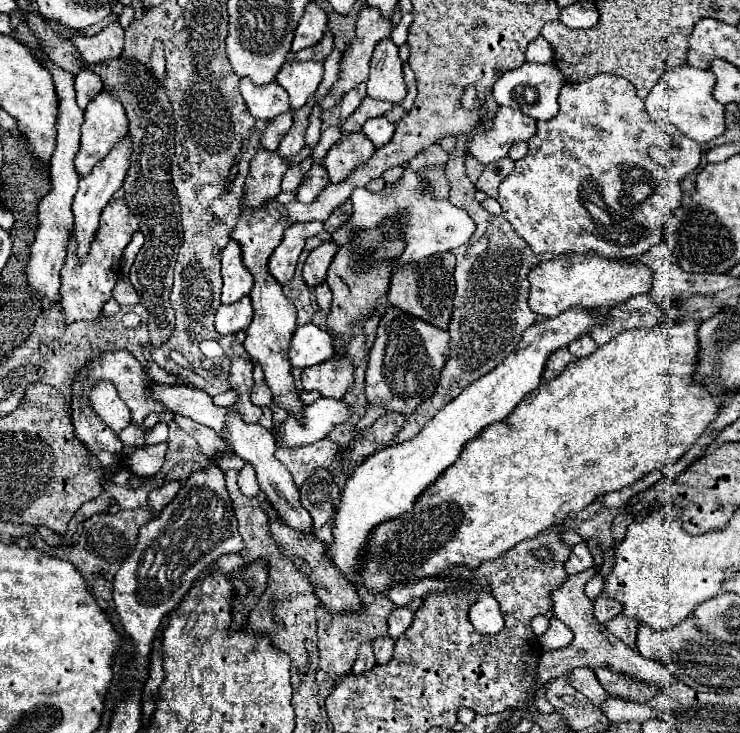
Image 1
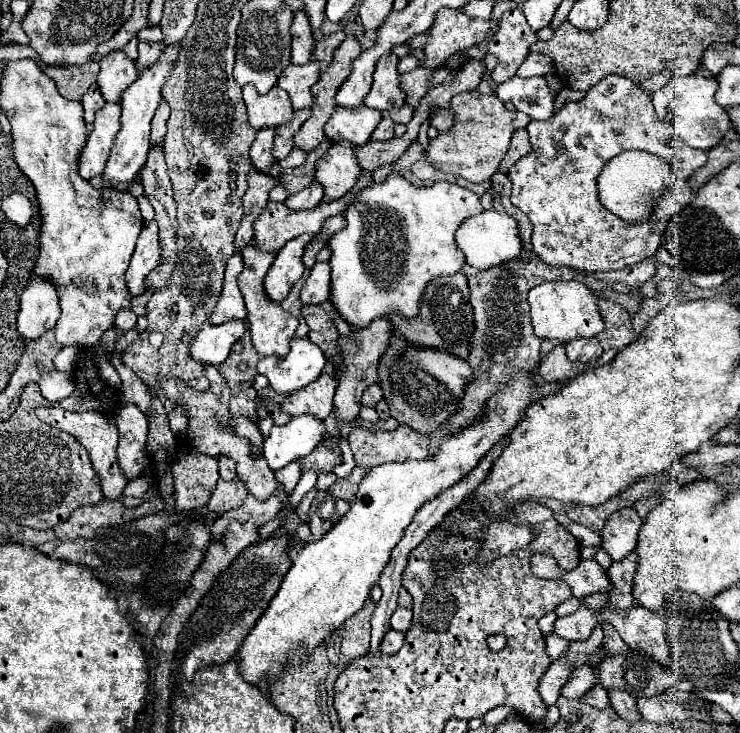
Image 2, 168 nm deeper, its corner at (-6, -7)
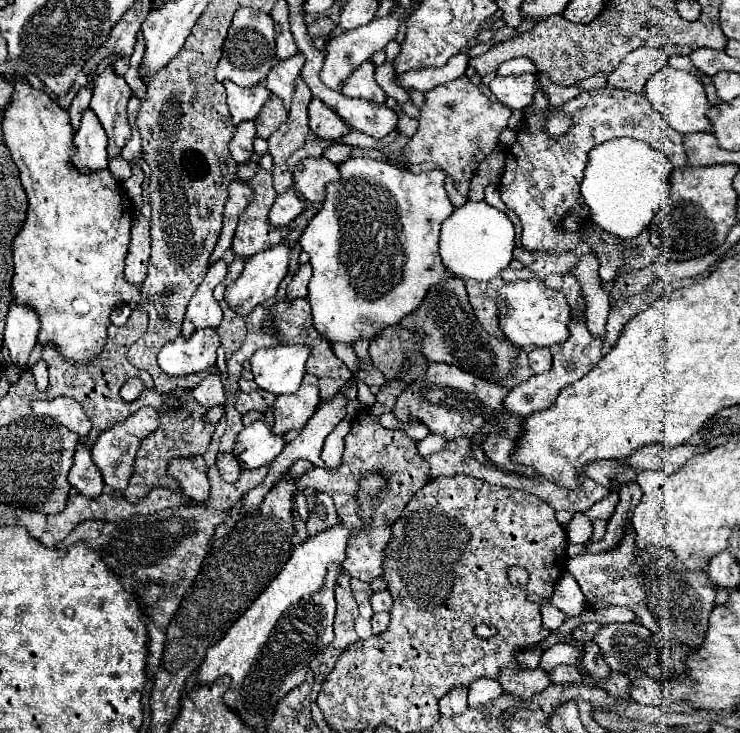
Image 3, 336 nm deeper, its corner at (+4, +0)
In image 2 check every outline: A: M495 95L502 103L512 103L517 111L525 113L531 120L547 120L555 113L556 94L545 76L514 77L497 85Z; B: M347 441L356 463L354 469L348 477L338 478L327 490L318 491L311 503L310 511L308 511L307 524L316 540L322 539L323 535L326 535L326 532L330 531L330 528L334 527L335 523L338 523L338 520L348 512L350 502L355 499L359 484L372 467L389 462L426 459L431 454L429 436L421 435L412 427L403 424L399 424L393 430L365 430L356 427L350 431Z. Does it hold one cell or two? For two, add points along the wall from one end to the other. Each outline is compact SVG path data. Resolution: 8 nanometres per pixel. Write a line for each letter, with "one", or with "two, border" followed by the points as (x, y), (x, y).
A: one
B: two, border (327, 489), (334, 496), (349, 502)

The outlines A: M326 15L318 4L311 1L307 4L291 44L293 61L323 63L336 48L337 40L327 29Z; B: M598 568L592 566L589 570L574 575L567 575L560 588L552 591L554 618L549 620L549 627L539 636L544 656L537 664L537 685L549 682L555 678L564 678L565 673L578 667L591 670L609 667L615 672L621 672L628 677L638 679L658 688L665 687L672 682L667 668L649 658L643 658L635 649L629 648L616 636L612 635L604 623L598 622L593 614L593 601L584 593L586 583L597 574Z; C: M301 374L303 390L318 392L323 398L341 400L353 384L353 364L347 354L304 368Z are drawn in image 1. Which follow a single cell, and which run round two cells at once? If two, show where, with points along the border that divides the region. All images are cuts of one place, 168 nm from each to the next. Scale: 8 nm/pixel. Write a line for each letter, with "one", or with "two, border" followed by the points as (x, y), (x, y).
A: two, border (327, 29), (316, 43), (292, 55)
B: two, border (554, 618), (562, 621), (571, 630), (572, 639), (570, 643), (550, 649), (546, 653)
C: one

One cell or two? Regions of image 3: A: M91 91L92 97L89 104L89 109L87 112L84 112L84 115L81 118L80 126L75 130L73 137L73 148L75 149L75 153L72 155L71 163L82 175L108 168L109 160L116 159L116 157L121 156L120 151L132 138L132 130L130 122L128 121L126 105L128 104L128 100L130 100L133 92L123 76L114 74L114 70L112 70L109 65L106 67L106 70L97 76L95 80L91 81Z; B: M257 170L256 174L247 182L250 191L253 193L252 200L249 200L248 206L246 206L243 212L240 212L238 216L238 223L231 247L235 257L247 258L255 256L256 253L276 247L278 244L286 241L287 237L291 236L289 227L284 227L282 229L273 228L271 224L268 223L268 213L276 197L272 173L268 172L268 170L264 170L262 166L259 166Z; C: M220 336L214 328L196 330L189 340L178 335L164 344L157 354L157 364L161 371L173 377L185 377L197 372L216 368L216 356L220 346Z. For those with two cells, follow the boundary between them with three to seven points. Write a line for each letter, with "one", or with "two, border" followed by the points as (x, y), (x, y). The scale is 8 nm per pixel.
A: two, border (89, 108), (103, 128), (106, 137), (108, 161)
B: one
C: one

